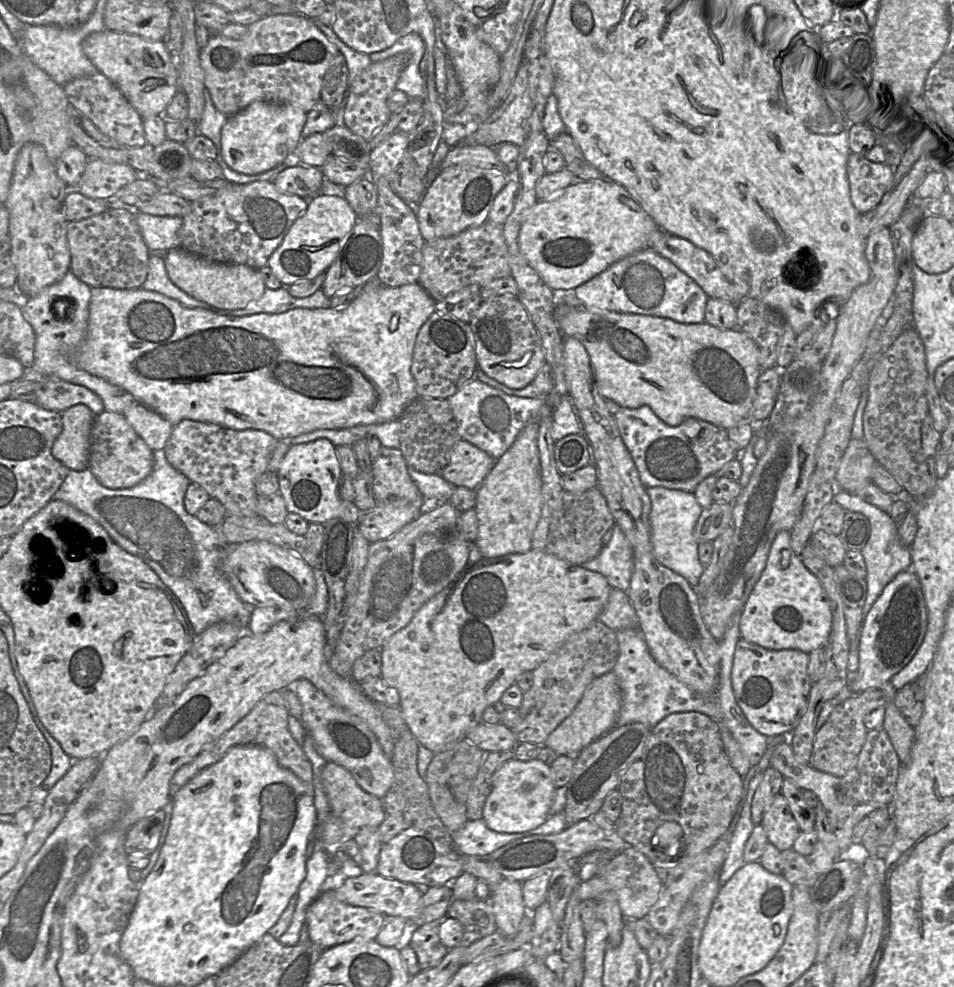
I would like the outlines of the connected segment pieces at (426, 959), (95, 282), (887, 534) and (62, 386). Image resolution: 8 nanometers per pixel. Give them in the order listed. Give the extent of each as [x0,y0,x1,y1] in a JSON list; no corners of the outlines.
[[410,922,448,971],[67,208,149,288],[833,490,912,621],[35,377,104,415]]

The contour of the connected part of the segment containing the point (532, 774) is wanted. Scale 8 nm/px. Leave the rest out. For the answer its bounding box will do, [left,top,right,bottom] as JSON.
[482,758,555,833]

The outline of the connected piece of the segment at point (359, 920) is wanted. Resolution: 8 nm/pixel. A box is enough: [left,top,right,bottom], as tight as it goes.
[305,890,386,949]

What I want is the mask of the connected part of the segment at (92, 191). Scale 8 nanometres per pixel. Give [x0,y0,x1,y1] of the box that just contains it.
[72,158,140,200]

